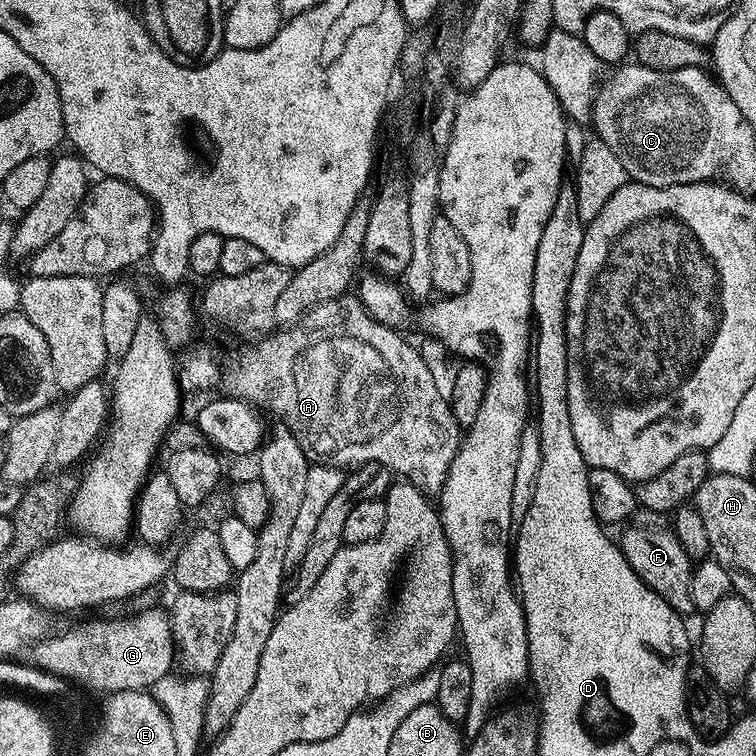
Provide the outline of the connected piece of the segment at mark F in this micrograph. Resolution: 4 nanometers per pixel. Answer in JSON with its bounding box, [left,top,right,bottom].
[618,526,696,618]

